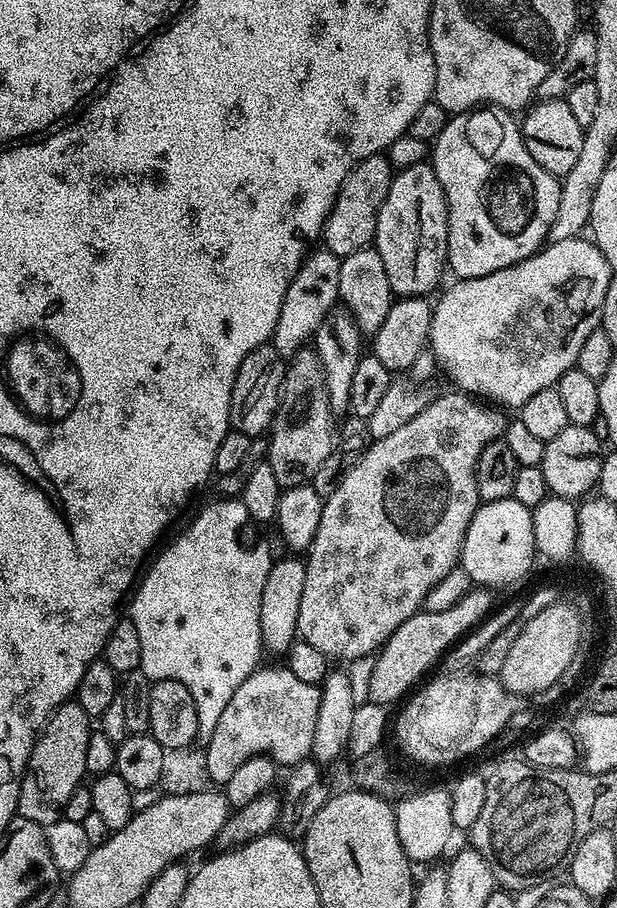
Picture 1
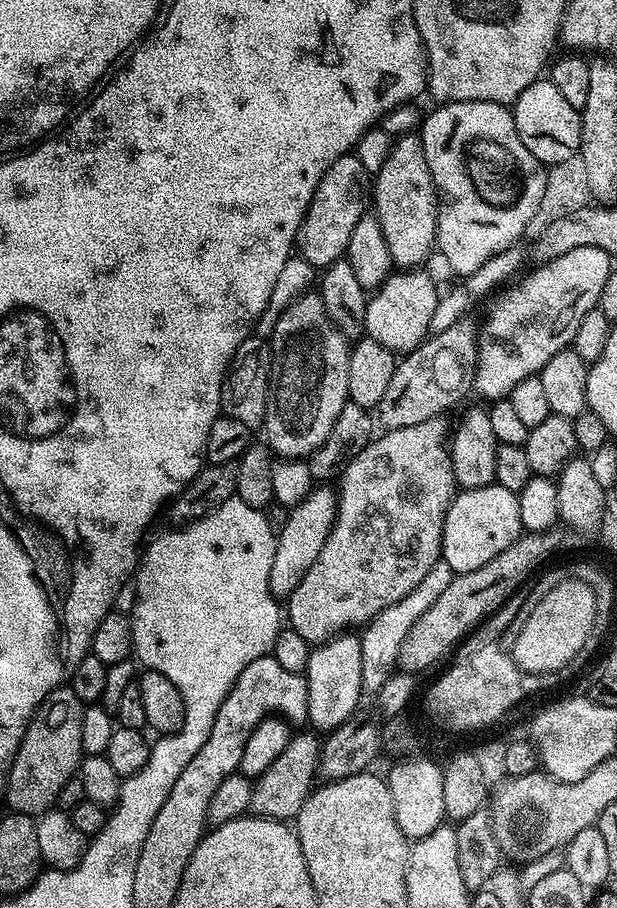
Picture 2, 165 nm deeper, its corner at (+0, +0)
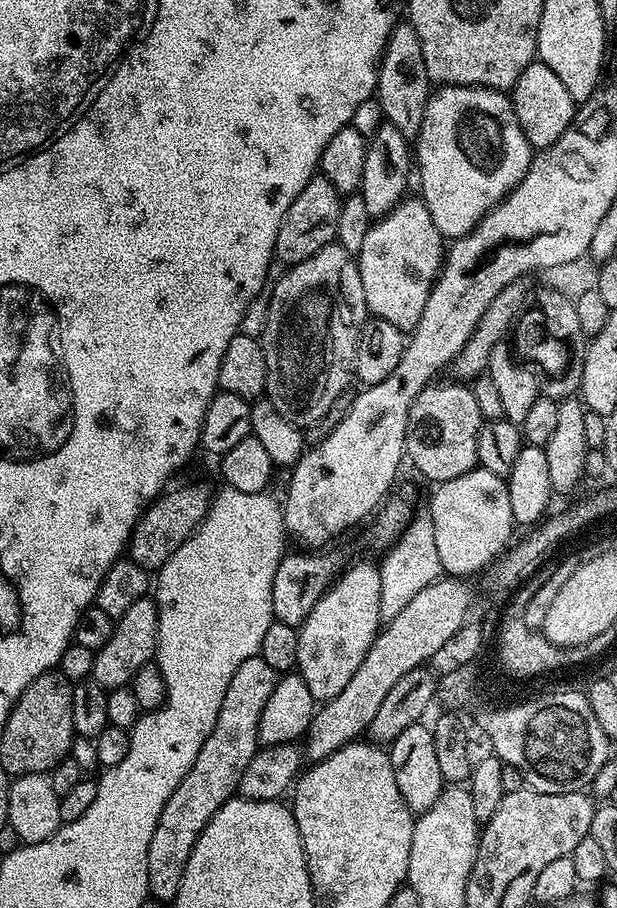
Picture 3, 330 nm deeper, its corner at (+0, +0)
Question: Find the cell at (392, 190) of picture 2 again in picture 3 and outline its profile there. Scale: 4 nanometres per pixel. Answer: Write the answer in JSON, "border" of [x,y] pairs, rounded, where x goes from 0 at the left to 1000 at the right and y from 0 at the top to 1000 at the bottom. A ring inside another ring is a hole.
{"border":[[[648,24],[635,32],[634,42],[622,54],[622,62],[611,79],[609,109],[621,119],[627,135],[643,140],[653,150],[671,154],[682,145],[690,112],[700,102],[700,91],[690,81],[684,63],[682,44],[666,25]]]}

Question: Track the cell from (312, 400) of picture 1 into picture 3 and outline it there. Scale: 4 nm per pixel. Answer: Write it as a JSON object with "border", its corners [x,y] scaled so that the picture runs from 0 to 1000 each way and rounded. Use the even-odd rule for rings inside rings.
{"border":[[[548,267],[522,271],[522,275],[472,292],[462,300],[467,301],[447,314],[439,314],[434,327],[431,359],[425,367],[434,413],[428,431],[444,452],[451,452],[464,465],[491,474],[515,465],[522,456],[541,447],[541,438],[548,438],[548,434],[566,431],[569,423],[564,422],[572,422],[577,409],[580,372],[600,345],[587,319],[579,283]]]}

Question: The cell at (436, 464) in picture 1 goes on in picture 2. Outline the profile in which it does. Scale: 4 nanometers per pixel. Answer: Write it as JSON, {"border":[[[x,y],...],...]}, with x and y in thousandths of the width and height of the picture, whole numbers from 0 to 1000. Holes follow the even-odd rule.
{"border":[[[708,460],[692,463],[677,469],[658,469],[656,471],[639,471],[624,475],[624,480],[611,479],[601,489],[596,489],[580,499],[564,514],[554,521],[554,528],[548,536],[548,563],[545,565],[545,576],[538,579],[536,588],[528,593],[528,601],[522,601],[522,610],[515,610],[515,619],[496,628],[496,637],[483,641],[483,645],[464,657],[464,683],[472,692],[483,694],[489,703],[507,711],[522,709],[528,705],[536,705],[540,700],[556,697],[559,694],[571,694],[575,687],[582,689],[595,688],[598,683],[605,683],[614,674],[626,672],[626,667],[639,667],[639,663],[652,663],[697,632],[703,622],[716,616],[713,602],[716,601],[716,584],[720,583],[720,567],[728,557],[733,556],[733,548],[742,541],[742,534],[733,524],[733,506],[728,494],[723,492],[723,471],[720,476],[718,461]]]}

